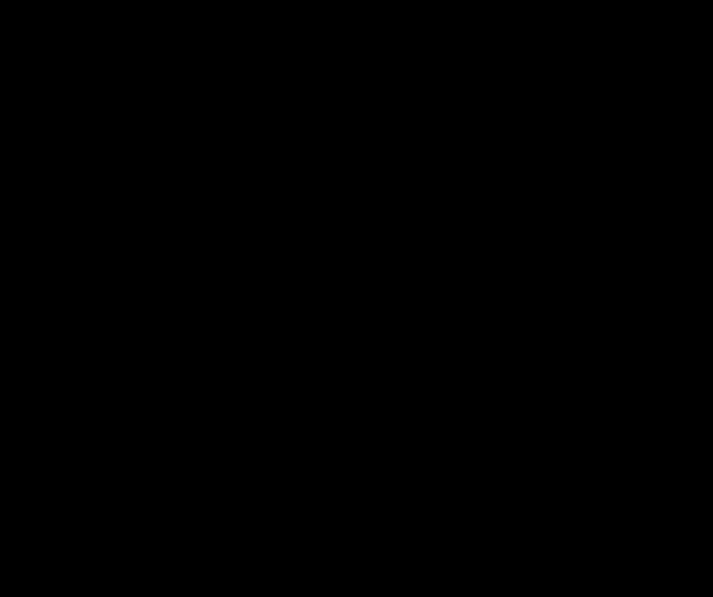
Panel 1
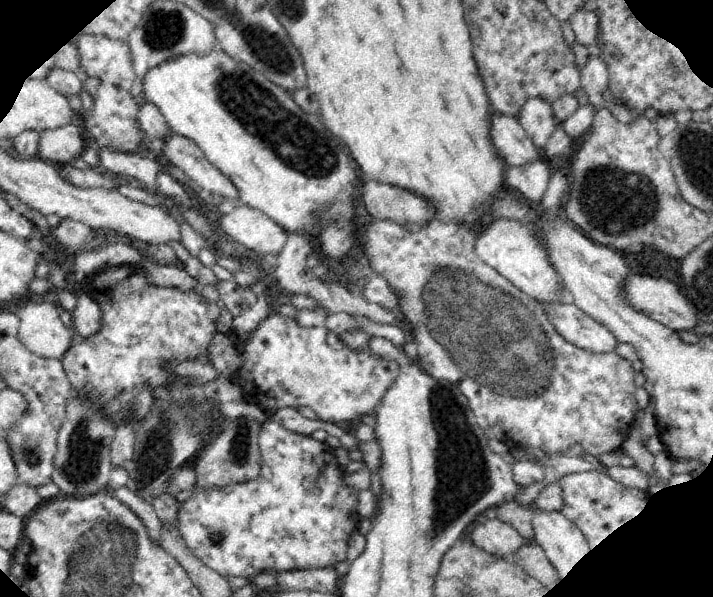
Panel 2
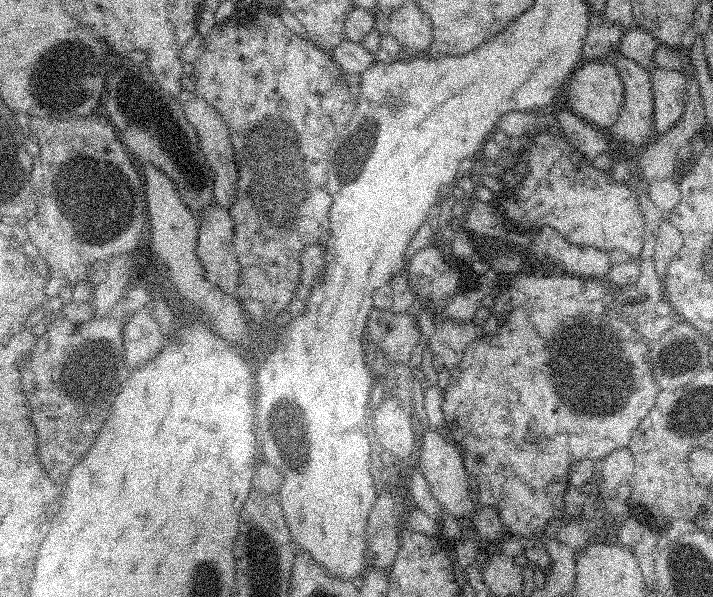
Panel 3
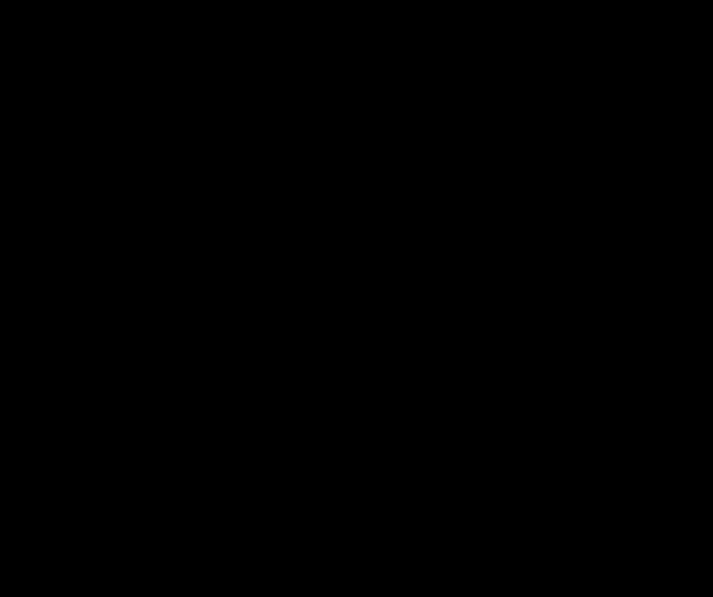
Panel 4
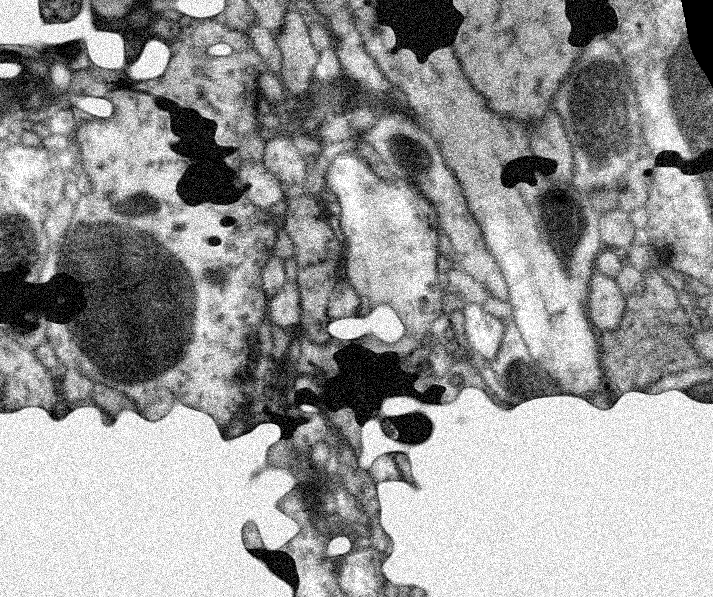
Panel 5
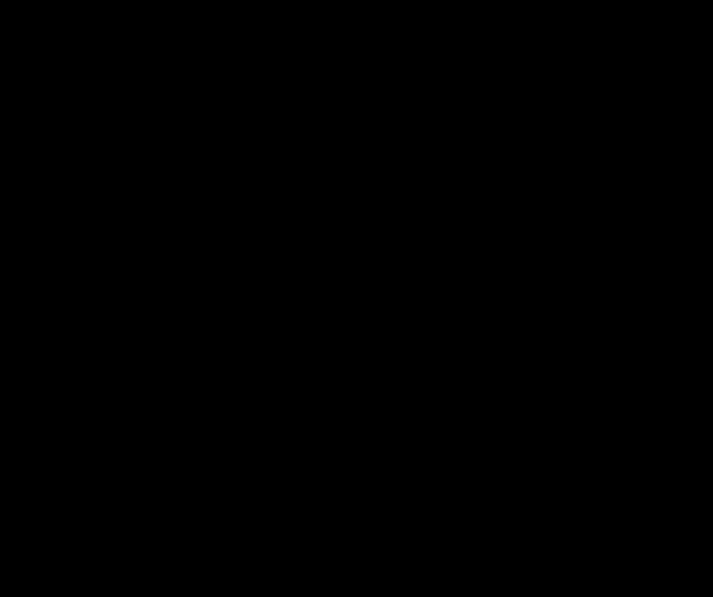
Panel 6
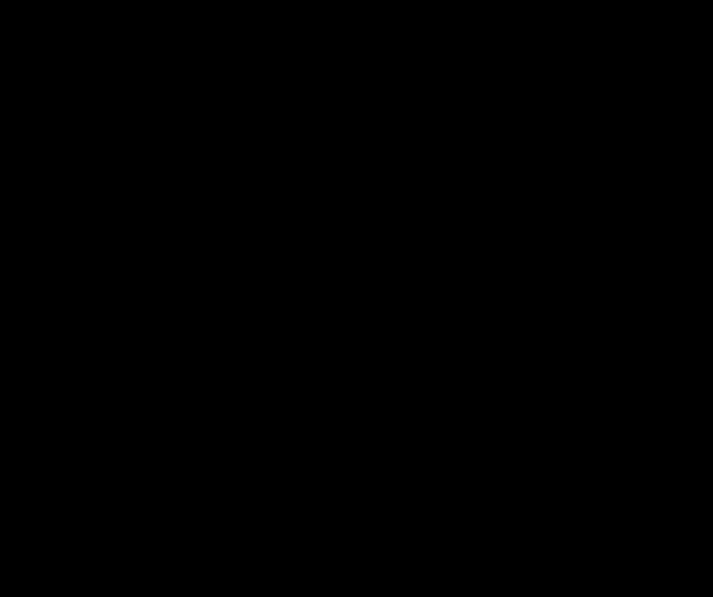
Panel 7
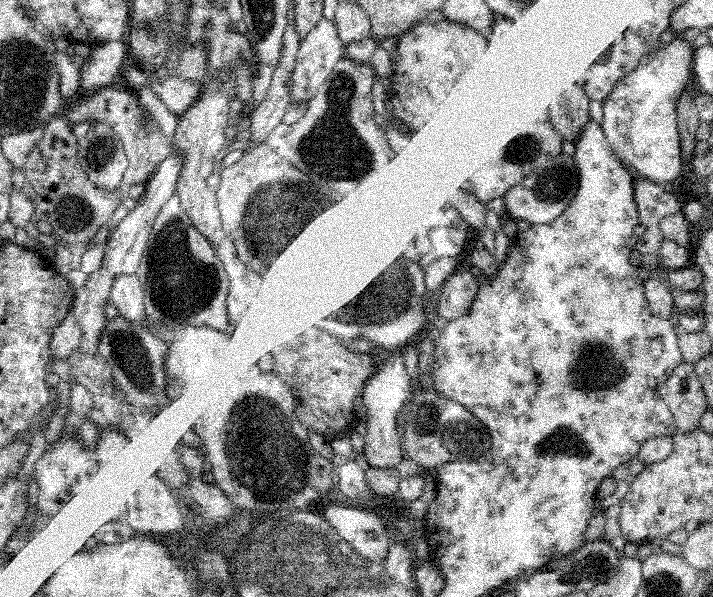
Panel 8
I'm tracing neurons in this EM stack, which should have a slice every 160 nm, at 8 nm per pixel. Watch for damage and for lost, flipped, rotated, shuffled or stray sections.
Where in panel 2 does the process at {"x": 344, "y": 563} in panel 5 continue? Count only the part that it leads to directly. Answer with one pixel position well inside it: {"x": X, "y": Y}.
{"x": 493, "y": 536}

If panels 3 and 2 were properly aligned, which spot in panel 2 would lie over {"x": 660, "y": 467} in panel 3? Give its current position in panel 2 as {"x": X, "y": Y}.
{"x": 17, "y": 373}

